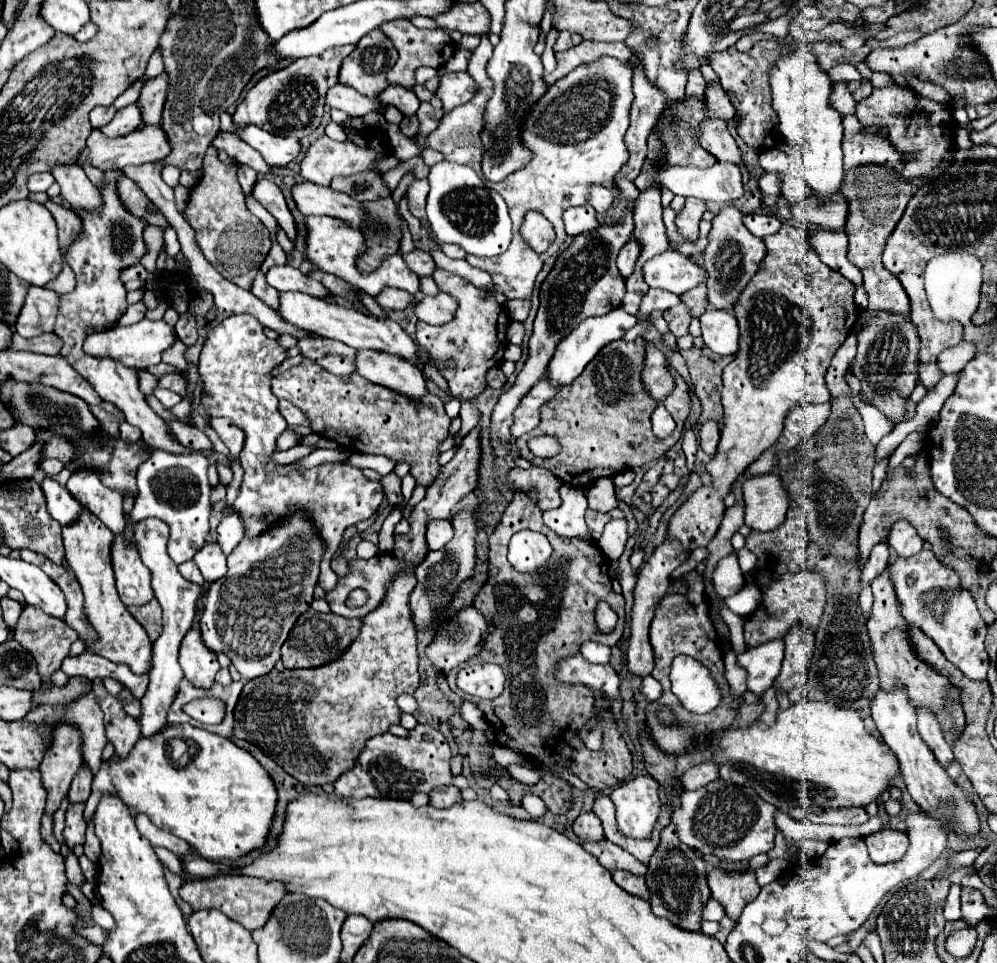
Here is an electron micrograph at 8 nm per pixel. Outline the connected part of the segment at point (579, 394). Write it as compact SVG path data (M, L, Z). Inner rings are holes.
M622 340L604 346L602 354L598 354L598 358L594 358L594 362L590 362L572 384L560 390L542 408L540 424L530 434L524 434L522 438L516 440L522 458L550 470L568 486L586 486L602 476L614 476L618 472L648 464L660 458L664 452L668 452L684 434L684 424L690 414L690 388L682 380L682 376L674 370L678 386L670 394L670 398L666 398L662 404L676 420L676 430L670 438L658 440L652 434L652 424L650 424L650 416L658 404L642 390L640 384L642 362L644 362L644 346L636 346L634 342L626 344ZM546 434L556 436L560 440L562 452L556 454L554 458L544 460L530 452L528 440ZM628 444L634 444L634 450L630 450Z

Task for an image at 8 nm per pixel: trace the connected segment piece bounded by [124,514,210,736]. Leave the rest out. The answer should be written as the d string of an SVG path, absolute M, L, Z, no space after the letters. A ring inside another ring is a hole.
M126 514L126 526L132 528L132 538L136 542L136 548L140 552L142 562L146 564L146 568L152 574L152 590L156 600L160 602L162 610L164 610L164 630L160 634L160 638L154 642L154 666L150 670L150 684L146 694L142 696L142 716L138 718L140 726L142 726L142 736L152 736L158 730L162 730L166 726L166 716L168 710L178 694L178 686L184 678L184 672L178 664L178 648L182 644L182 638L192 630L194 620L198 616L194 602L196 598L202 594L202 590L208 590L208 582L204 584L194 584L190 580L186 580L178 568L176 562L168 556L166 552L166 542L168 542L168 526L158 520L158 518L148 518L148 520L140 520L140 522L132 522L130 516Z

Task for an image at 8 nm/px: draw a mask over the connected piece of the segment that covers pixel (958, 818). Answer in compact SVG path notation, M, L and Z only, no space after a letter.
M896 686L894 690L884 690L878 688L874 698L872 698L872 718L876 722L878 732L882 734L882 740L888 744L888 748L894 752L894 756L898 758L900 764L900 774L902 780L906 784L908 794L914 798L914 802L922 808L922 810L934 810L936 804L940 800L946 798L954 798L956 800L956 812L952 816L952 826L958 828L958 832L966 832L966 834L976 834L980 824L978 824L978 816L976 816L976 808L974 804L968 800L968 796L962 792L962 788L954 782L950 782L946 770L938 764L938 760L934 758L934 754L930 752L930 748L922 742L918 730L916 730L916 714L914 714L914 706L908 700L908 690L902 686Z

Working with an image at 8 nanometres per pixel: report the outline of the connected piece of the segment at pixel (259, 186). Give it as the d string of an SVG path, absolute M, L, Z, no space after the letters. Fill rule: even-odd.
M262 178L262 180L258 180L258 182L254 184L252 196L276 218L278 226L284 228L284 232L288 234L288 238L294 240L294 236L296 236L294 218L292 218L292 214L290 214L290 210L288 210L288 206L286 206L286 200L284 200L280 188L278 188L272 180Z

